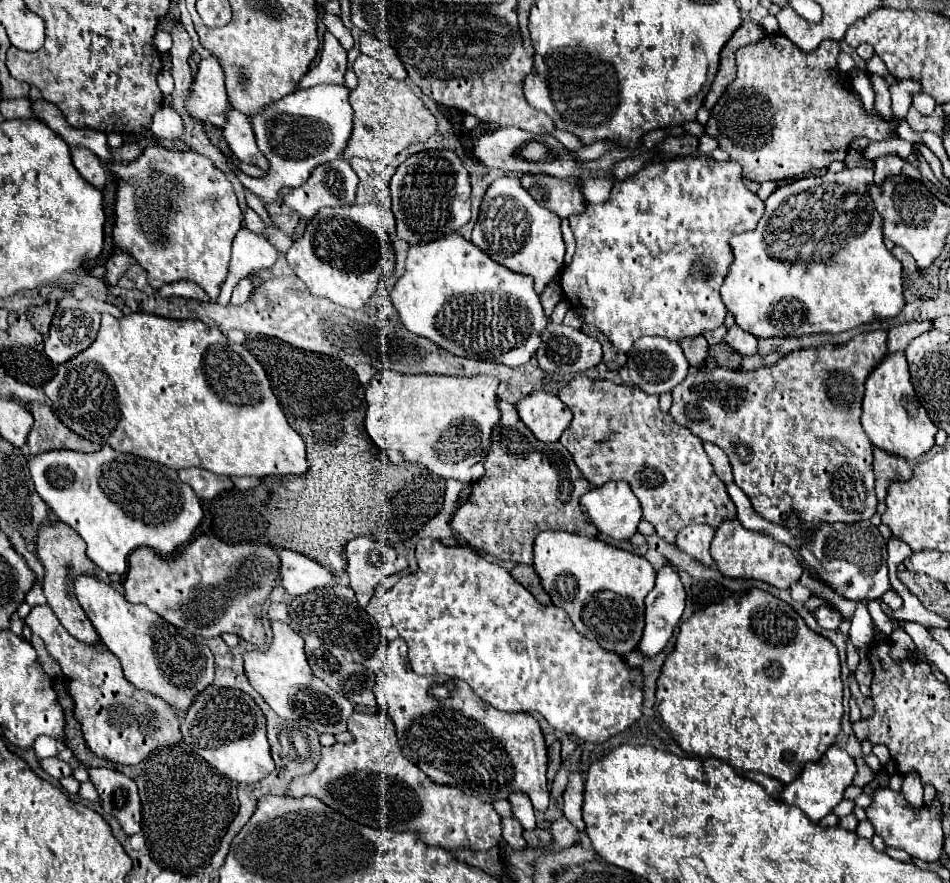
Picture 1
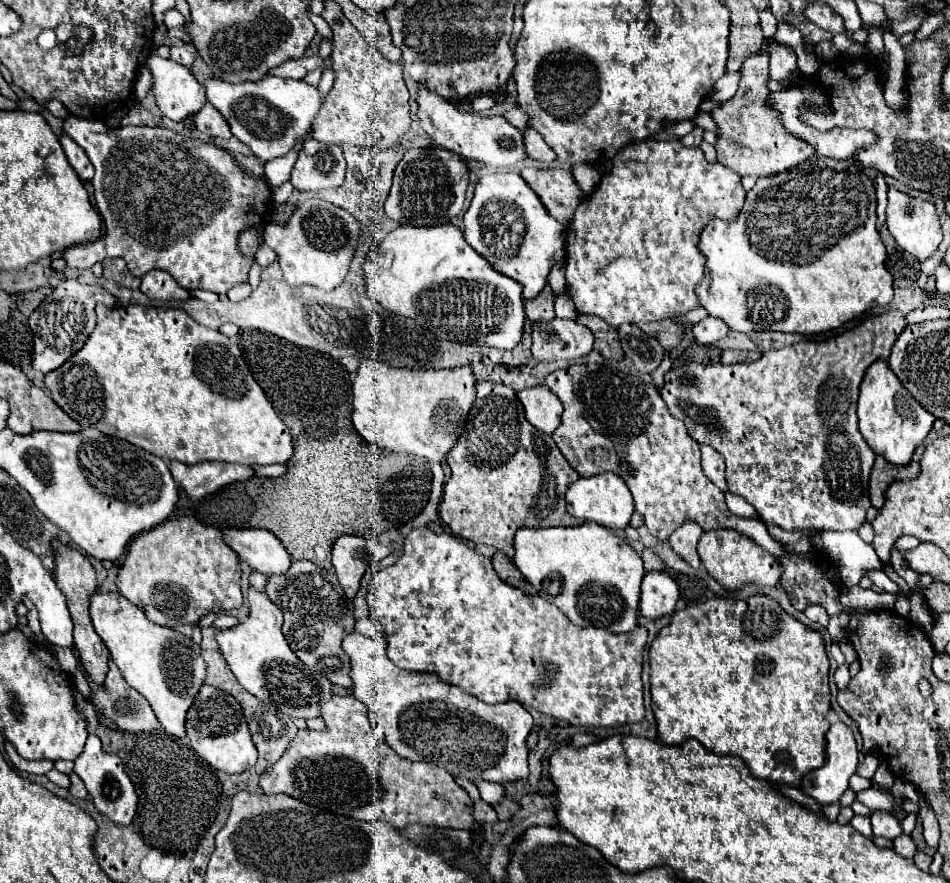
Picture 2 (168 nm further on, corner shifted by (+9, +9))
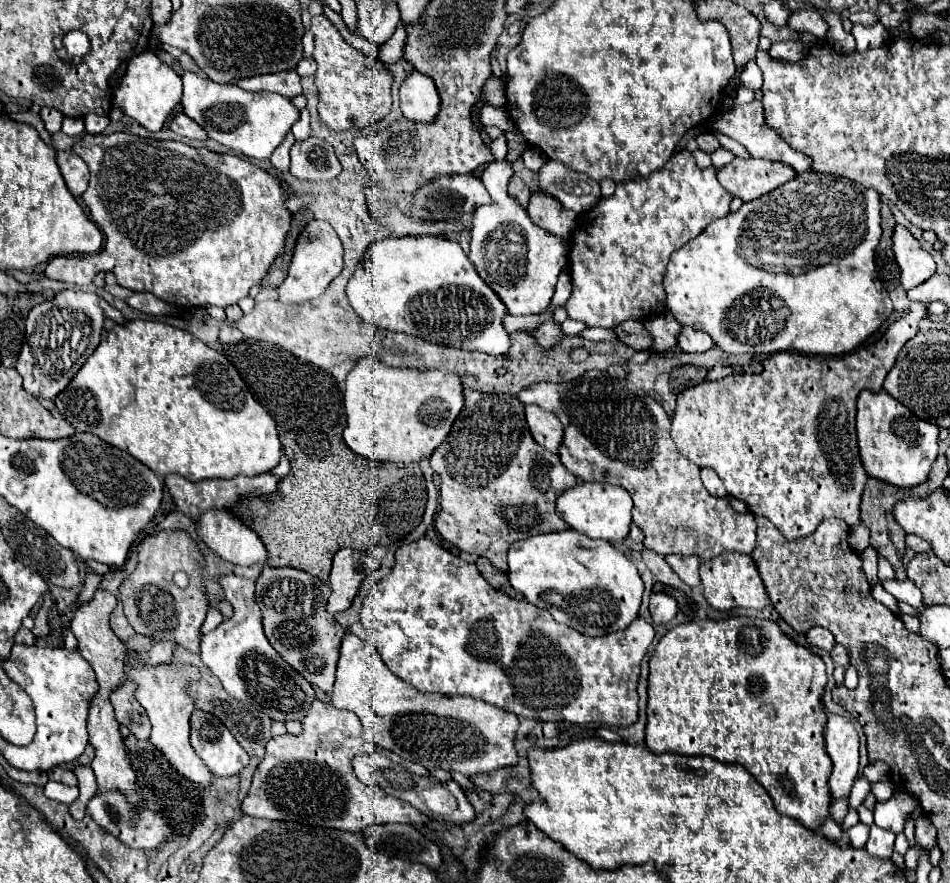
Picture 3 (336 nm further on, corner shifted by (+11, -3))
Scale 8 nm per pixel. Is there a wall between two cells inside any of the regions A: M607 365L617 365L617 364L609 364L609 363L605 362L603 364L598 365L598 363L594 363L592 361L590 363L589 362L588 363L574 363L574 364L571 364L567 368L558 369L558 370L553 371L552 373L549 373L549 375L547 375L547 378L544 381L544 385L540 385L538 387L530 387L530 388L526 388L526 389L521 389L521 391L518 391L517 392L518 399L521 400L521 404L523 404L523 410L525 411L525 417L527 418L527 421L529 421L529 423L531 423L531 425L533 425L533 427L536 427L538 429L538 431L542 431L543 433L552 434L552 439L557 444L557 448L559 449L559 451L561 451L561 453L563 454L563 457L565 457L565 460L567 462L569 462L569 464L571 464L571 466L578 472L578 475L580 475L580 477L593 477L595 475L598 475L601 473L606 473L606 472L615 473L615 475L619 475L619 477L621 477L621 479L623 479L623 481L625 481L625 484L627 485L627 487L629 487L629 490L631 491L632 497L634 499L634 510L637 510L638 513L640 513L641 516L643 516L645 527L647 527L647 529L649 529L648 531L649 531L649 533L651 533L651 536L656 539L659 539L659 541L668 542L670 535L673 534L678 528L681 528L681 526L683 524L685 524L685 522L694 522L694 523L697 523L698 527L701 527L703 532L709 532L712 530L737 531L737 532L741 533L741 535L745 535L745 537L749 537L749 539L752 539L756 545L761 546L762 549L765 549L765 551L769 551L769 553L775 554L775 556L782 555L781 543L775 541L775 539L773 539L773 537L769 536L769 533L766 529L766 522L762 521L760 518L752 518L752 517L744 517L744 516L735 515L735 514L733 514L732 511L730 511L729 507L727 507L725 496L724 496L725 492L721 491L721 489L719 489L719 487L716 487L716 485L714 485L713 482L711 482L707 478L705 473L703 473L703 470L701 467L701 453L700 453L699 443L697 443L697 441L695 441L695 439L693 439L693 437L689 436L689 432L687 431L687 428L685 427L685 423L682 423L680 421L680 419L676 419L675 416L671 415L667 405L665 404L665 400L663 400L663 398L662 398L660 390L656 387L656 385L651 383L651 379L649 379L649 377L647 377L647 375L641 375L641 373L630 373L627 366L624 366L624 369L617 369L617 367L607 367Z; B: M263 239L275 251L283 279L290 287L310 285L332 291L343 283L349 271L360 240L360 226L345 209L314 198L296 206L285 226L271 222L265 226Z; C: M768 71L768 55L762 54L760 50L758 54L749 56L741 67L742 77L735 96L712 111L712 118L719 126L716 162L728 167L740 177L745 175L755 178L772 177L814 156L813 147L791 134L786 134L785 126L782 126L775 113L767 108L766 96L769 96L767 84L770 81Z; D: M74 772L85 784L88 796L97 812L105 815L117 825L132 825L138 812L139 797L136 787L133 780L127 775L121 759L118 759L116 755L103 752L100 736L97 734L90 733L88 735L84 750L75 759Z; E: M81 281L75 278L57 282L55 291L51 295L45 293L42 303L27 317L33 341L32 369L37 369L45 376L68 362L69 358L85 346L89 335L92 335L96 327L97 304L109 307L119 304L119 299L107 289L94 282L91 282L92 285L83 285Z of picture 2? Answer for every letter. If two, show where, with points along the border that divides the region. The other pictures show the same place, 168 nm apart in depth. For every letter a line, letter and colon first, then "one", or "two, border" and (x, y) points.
A: two, border (544, 383), (562, 405), (559, 424), (552, 433)
B: one
C: one
D: one
E: one

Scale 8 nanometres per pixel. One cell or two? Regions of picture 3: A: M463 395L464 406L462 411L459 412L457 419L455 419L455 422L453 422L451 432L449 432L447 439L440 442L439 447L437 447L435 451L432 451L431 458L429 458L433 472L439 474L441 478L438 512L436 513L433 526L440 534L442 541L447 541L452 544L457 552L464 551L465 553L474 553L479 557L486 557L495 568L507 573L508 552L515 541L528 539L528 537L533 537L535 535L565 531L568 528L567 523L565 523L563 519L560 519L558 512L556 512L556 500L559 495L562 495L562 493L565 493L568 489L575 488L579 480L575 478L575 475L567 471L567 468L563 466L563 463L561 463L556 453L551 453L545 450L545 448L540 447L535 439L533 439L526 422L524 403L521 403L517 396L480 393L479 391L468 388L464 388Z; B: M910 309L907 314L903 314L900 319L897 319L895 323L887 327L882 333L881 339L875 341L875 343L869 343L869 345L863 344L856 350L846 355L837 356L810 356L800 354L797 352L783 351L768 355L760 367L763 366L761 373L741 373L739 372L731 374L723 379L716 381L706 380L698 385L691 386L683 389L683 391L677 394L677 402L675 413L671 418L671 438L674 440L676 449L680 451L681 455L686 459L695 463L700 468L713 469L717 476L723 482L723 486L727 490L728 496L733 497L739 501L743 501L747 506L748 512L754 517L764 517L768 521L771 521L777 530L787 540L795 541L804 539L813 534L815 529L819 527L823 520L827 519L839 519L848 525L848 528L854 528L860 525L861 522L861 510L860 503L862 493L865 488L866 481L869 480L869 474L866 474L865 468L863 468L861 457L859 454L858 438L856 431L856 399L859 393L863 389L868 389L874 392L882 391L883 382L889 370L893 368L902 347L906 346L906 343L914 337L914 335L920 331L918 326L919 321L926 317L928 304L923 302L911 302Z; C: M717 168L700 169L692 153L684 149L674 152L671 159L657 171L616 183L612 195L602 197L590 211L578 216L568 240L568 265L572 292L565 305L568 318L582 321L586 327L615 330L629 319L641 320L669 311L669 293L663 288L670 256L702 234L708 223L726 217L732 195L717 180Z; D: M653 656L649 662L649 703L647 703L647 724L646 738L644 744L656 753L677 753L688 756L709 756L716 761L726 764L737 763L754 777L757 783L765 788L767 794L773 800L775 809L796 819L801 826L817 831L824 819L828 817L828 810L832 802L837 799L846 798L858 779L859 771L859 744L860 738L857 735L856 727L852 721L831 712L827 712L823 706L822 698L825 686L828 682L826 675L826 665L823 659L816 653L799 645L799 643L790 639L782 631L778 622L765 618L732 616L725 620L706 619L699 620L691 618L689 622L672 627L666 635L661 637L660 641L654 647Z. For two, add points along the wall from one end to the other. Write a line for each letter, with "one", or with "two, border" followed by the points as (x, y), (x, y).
A: one
B: one
C: one
D: two, border (827, 712), (823, 733), (826, 753), (831, 761), (827, 785), (832, 801)

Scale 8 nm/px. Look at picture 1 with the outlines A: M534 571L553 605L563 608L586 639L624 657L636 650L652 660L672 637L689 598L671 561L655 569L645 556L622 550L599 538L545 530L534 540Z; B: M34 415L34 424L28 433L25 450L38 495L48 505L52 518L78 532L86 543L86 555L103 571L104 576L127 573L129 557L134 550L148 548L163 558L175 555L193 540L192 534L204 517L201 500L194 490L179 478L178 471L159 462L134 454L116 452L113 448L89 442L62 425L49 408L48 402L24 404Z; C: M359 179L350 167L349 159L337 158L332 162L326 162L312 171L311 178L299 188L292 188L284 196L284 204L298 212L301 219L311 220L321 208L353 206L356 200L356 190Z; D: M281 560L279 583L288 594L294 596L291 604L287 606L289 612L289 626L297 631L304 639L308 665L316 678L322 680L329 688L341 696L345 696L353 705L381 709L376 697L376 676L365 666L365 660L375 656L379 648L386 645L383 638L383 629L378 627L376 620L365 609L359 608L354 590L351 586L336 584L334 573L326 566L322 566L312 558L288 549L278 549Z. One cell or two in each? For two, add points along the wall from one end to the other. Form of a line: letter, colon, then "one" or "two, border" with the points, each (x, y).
A: two, border (657, 569), (654, 585), (644, 598), (644, 627), (635, 649)
B: two, border (101, 447), (98, 451), (93, 452), (52, 449), (36, 455), (28, 454)
C: one
D: two, border (336, 584), (318, 587), (315, 590), (294, 597)

